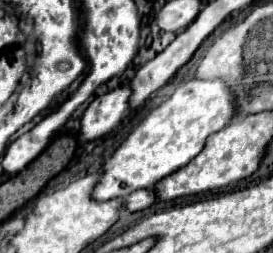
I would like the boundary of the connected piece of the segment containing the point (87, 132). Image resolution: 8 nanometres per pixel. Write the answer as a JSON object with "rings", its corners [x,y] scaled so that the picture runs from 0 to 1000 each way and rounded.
{"rings":[[[443,332],[421,356],[355,379],[319,419],[297,466],[289,538],[304,553],[348,553],[407,522],[473,435],[473,387],[480,387],[473,332]]]}

